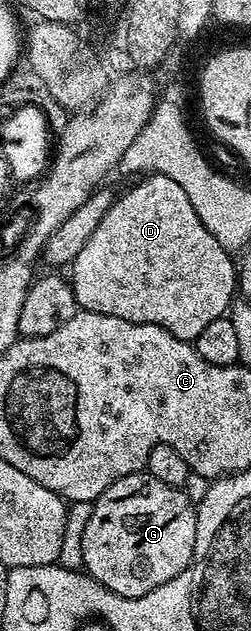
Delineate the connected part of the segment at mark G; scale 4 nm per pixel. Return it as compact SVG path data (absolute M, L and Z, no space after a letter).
M145 470L120 477L94 500L82 527L85 574L120 597L144 597L176 577L192 561L198 512L185 490L156 481Z

